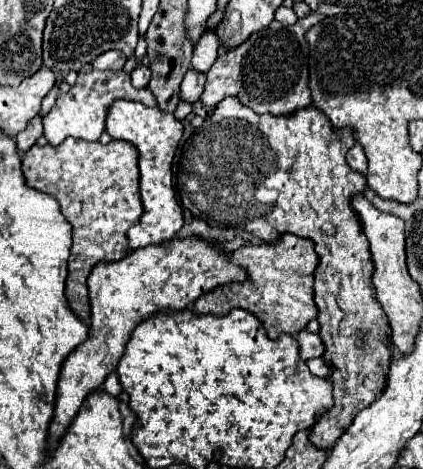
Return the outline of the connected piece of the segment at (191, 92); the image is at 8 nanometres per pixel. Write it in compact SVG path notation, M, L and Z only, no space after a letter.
M188 70L184 80L182 80L182 100L186 102L196 102L202 94L202 88L204 88L204 80L206 80L206 74L204 72L198 72L198 70Z

